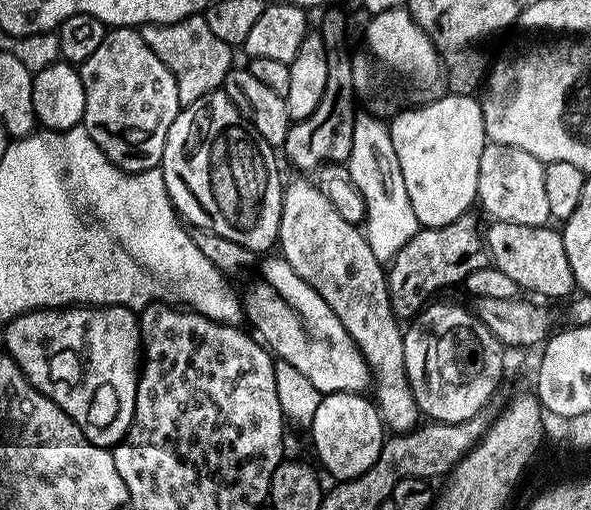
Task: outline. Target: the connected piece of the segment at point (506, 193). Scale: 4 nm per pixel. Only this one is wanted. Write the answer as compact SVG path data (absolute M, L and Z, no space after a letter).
M485 142L482 149L482 157L478 161L478 189L476 190L476 198L479 206L484 206L484 211L497 223L513 223L514 225L534 225L535 227L543 227L552 219L550 213L550 204L546 198L546 177L544 176L544 164L540 162L538 157L530 157L530 153L522 153L522 149L514 149L514 145L498 145L497 143Z

